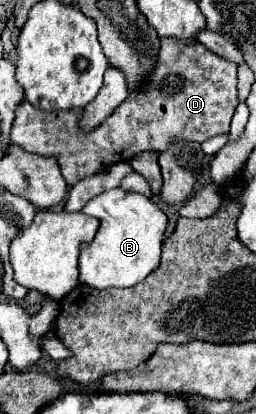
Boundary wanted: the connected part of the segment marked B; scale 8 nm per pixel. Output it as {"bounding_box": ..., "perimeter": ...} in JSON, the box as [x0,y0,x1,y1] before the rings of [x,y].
{"bounding_box":[79,187,167,289],"perimeter":[[[121,187],[107,189],[93,197],[83,209],[89,217],[99,221],[97,237],[81,245],[79,281],[95,289],[133,287],[159,267],[161,243],[167,227],[165,213],[141,193],[129,193]]]}

